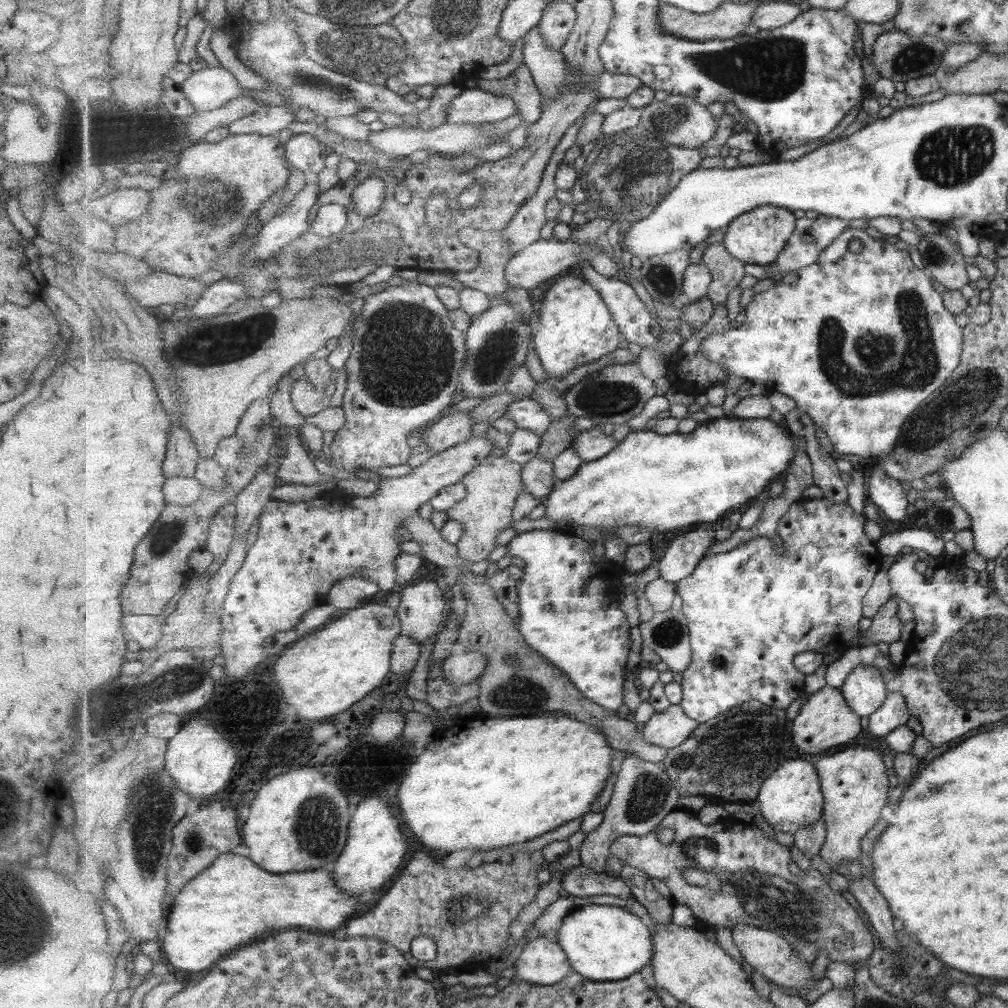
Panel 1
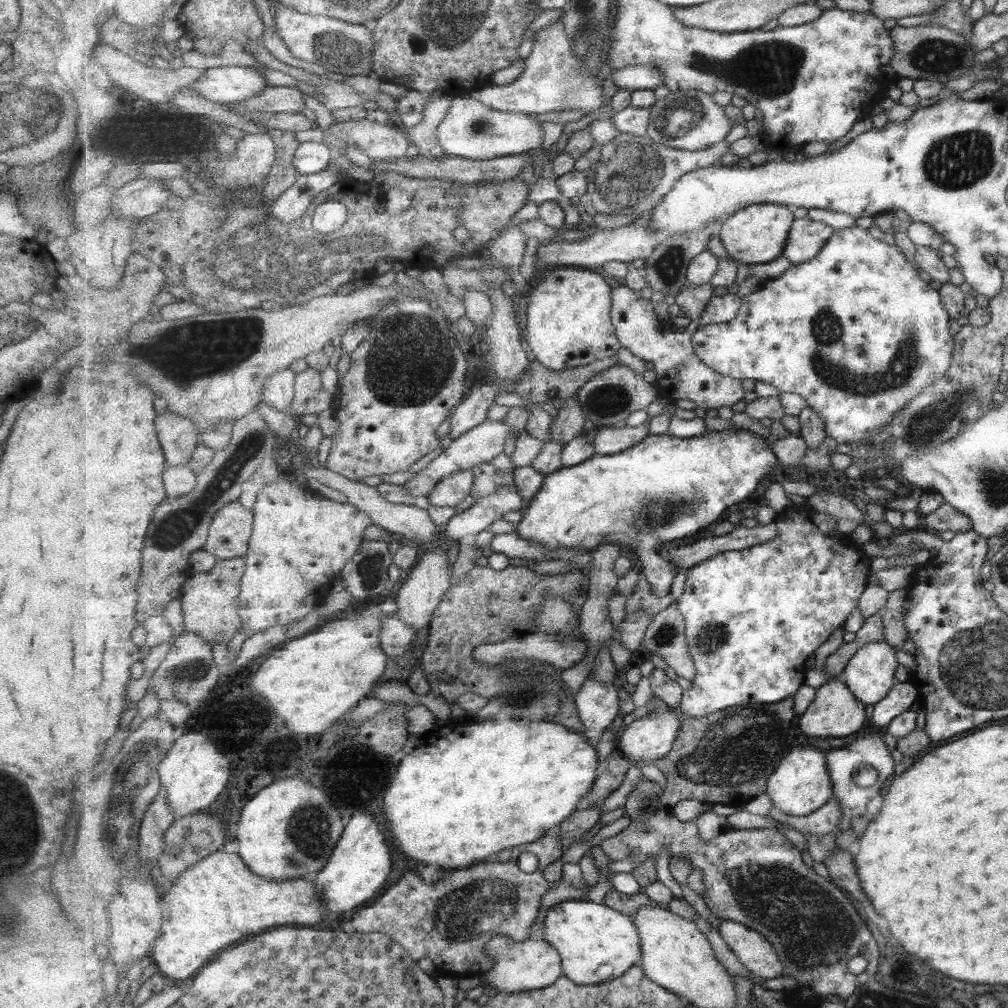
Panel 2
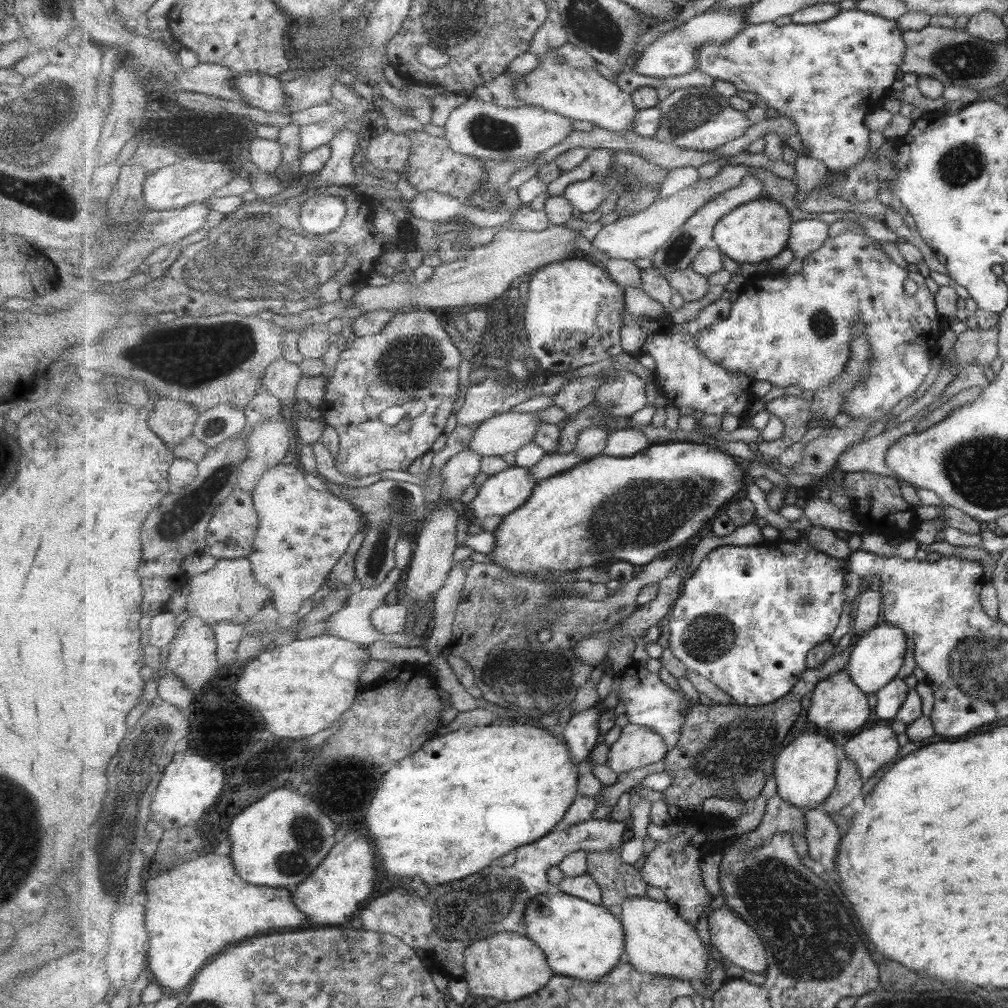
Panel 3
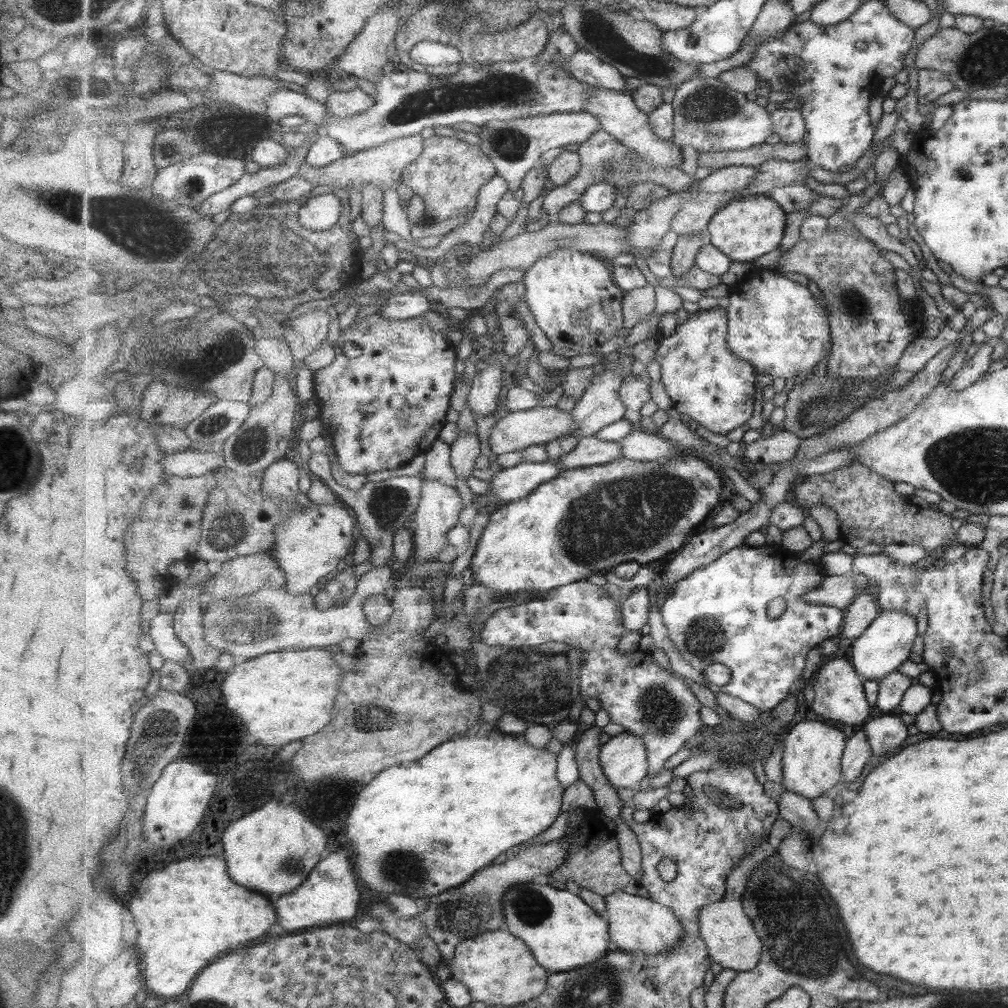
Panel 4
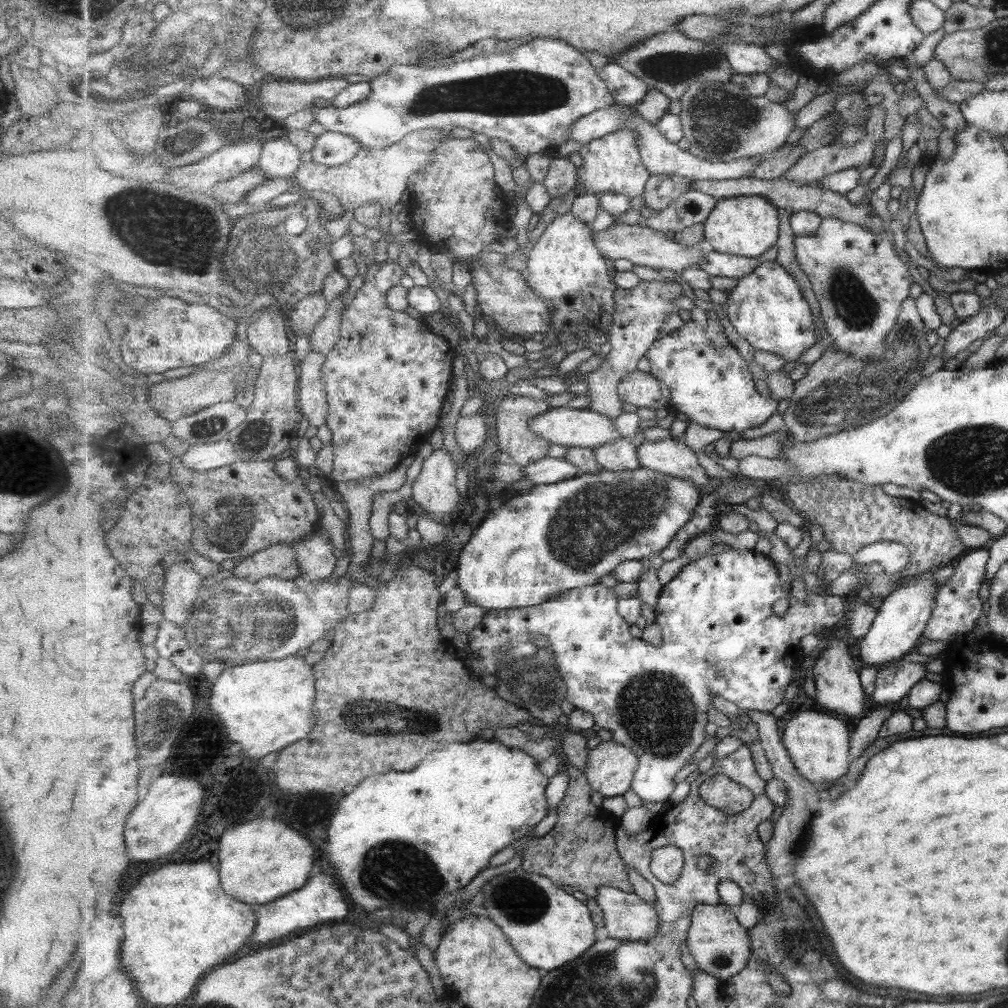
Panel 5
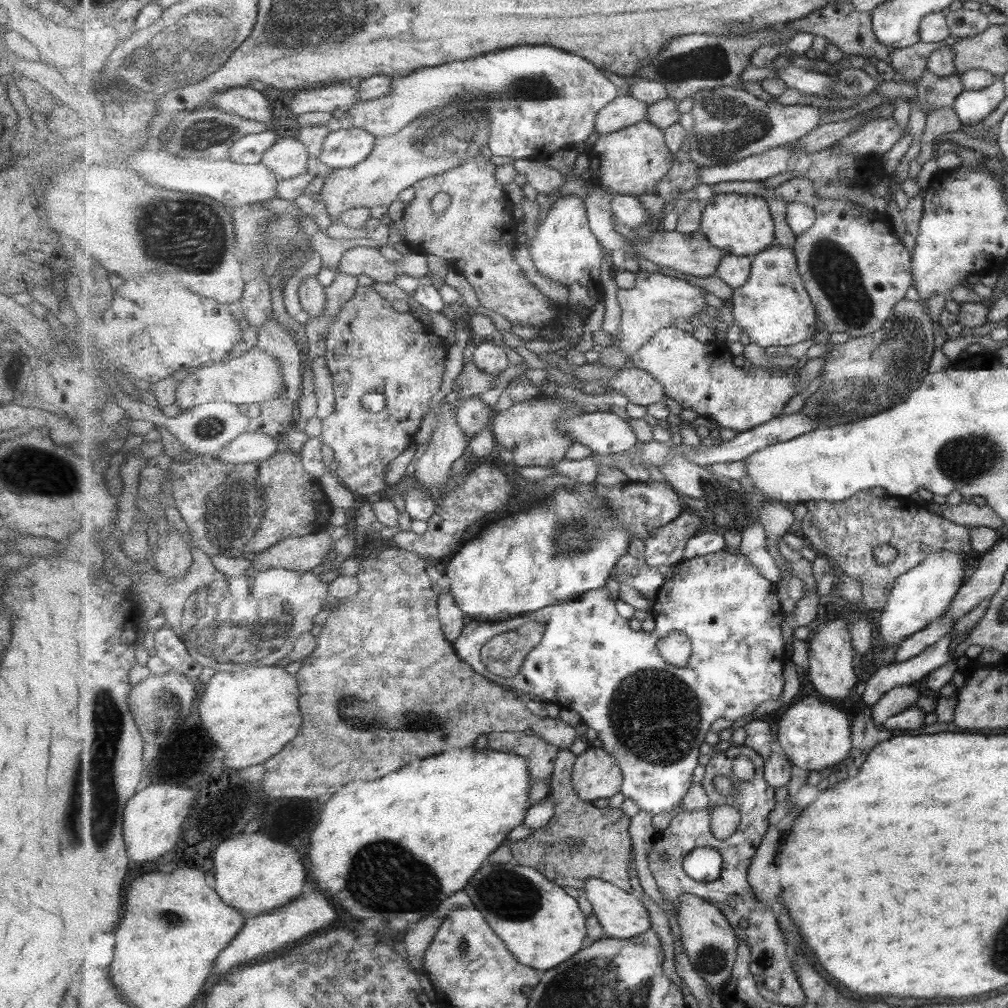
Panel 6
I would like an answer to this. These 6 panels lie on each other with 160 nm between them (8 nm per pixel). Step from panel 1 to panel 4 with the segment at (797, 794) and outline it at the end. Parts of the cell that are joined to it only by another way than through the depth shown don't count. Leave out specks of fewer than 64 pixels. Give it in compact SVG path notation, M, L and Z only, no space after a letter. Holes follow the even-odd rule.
M820 719L794 725L783 743L783 785L786 790L815 800L827 794L835 784L843 783L843 758L849 735L844 727Z

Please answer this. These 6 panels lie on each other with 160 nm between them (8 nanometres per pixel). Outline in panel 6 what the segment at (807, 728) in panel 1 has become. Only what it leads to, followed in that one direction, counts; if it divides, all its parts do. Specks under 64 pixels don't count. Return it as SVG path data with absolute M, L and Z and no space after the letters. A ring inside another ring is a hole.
M833 619L819 625L809 645L809 675L814 688L829 700L849 700L857 688L857 672L853 664L856 648L852 633L843 619Z

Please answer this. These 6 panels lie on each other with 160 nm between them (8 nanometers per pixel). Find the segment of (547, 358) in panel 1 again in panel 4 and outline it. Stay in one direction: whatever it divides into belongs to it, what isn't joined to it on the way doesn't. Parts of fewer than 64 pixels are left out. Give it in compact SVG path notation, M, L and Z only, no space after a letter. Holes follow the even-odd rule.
M562 248L552 252L549 256L538 260L529 270L525 271L523 276L523 283L526 286L526 303L529 306L530 311L534 315L534 320L538 327L545 333L547 339L550 340L552 349L550 352L553 354L562 354L566 360L569 358L575 358L579 354L593 354L595 349L603 344L607 344L609 340L617 337L617 332L623 330L625 326L625 313L624 313L624 298L626 291L616 283L616 279L612 273L612 265L607 260L599 258L593 254L587 252L581 252L577 248Z

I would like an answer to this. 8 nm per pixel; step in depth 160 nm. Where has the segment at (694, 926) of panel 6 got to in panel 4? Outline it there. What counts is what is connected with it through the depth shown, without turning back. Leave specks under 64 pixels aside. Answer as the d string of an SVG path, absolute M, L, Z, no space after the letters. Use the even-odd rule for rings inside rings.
M764 842L759 848L753 849L753 853L733 868L728 875L728 890L722 901L708 904L703 907L700 914L701 936L708 944L713 962L720 964L724 969L737 972L749 972L759 966L764 951L764 944L756 931L751 917L745 910L742 893L747 890L748 876L754 872L759 863L774 855L776 848L769 842Z

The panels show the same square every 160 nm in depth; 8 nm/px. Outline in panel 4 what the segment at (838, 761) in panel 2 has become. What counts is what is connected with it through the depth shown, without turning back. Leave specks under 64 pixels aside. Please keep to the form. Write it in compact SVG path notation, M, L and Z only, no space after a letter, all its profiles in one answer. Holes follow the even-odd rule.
M895 713L871 718L862 728L871 743L872 757L883 756L907 738L905 726L899 718L895 718Z

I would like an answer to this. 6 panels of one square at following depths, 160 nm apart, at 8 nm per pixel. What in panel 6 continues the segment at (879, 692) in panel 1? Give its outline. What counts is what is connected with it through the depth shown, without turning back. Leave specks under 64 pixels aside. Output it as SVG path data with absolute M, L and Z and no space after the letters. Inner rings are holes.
M939 551L924 557L923 563L899 576L889 592L888 602L879 618L879 638L885 648L894 648L904 638L927 627L945 614L952 598L963 584L964 554Z

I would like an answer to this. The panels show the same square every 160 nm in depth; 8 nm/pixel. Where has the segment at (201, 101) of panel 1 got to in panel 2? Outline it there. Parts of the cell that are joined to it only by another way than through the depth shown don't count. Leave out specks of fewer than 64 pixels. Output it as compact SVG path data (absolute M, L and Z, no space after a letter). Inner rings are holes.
M219 66L207 69L193 89L217 107L223 107L255 98L265 88L265 78L252 67Z

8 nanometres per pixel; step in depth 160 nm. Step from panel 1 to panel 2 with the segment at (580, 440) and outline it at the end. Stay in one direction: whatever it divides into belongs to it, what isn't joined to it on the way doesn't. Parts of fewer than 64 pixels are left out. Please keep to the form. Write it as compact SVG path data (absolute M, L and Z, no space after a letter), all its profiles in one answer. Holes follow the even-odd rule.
M641 424L637 425L637 428L628 425L615 426L600 430L594 437L593 443L597 455L614 455L639 444L650 434L650 425Z

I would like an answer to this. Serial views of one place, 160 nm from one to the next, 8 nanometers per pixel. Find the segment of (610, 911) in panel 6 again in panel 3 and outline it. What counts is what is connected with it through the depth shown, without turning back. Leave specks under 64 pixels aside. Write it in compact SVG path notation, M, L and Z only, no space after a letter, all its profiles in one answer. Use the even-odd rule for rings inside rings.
M631 897L624 902L623 914L619 916L623 926L625 927L626 932L626 947L624 954L624 962L631 963L639 972L649 973L662 976L672 976L672 978L678 978L679 980L690 980L696 988L699 986L704 986L705 995L711 996L711 991L709 990L709 986L711 986L711 971L707 971L707 964L709 964L709 960L712 960L709 956L709 950L707 950L707 946L703 944L703 940L701 940L701 936L699 936L699 932L695 929L695 927L684 919L680 915L680 912L669 902L657 902L656 900L651 900L647 897Z

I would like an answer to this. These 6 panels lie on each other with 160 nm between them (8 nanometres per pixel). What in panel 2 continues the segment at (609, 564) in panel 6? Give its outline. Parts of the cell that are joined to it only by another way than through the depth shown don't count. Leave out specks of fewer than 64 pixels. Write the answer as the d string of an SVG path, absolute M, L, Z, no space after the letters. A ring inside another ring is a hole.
M732 427L730 431L711 431L710 433L702 434L700 437L695 436L695 438L681 438L673 435L652 435L646 436L639 444L628 448L626 451L618 452L614 455L593 455L593 458L579 464L577 466L563 467L557 472L551 473L545 477L542 489L539 491L538 496L536 496L531 503L531 508L525 512L525 518L519 526L519 536L529 540L529 542L537 542L545 548L545 558L565 560L573 555L579 554L579 552L594 552L600 546L605 546L605 544L614 544L619 546L625 546L629 550L633 550L639 558L642 566L642 575L653 585L653 590L656 596L665 597L671 595L671 588L673 588L673 580L679 572L653 572L653 556L657 554L657 548L660 544L665 542L670 542L672 540L679 540L685 538L685 536L691 536L703 528L707 528L711 522L717 522L721 520L721 514L747 500L757 488L759 488L759 482L761 478L765 478L765 474L771 474L777 464L779 464L778 456L772 449L772 438L770 438L766 433L757 434L751 432L750 430L738 429Z

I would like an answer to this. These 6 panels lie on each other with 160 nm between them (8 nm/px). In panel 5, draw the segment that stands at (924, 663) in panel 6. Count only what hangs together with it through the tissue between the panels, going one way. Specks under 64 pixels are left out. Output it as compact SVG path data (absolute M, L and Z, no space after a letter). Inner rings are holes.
M895 660L878 668L875 691L872 695L880 705L903 702L908 690L919 680L929 678L925 664Z

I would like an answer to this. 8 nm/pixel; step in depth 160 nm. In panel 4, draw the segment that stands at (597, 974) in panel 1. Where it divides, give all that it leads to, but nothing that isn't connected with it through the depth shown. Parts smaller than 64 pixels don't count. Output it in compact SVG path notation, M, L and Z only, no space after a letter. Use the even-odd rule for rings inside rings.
M532 880L514 886L504 896L506 910L506 930L511 931L515 936L525 940L533 951L539 964L548 969L551 974L555 972L569 972L585 964L593 964L607 956L613 946L610 935L610 924L605 916L588 905L577 893L569 892L567 889L557 889L547 885L544 880Z

